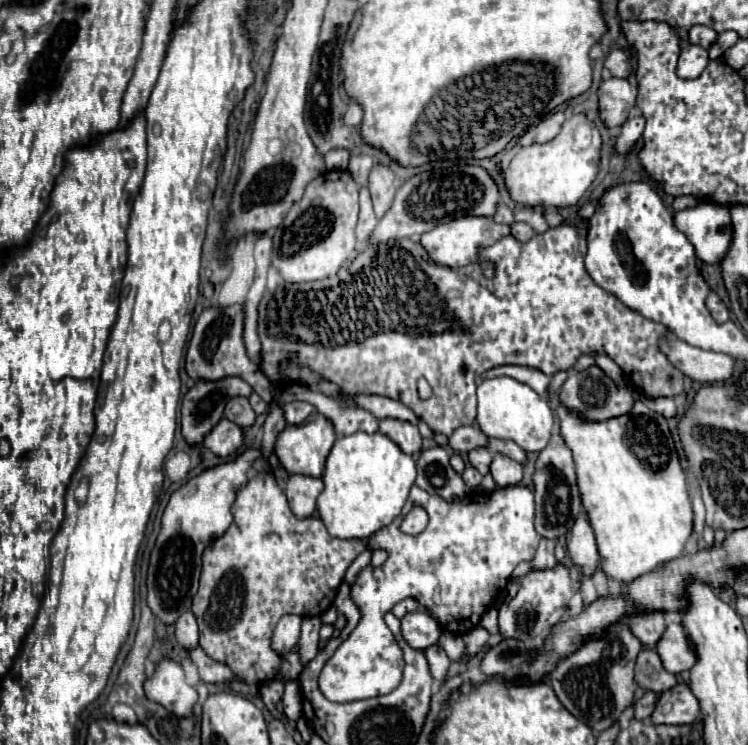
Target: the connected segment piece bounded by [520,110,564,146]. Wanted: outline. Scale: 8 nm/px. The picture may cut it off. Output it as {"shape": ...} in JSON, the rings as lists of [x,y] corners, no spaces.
{"shape":[[[558,110],[558,112],[554,112],[552,116],[548,116],[548,118],[544,118],[538,126],[534,126],[534,128],[530,128],[522,138],[520,138],[520,144],[522,146],[528,146],[528,144],[534,144],[534,142],[538,142],[538,144],[544,144],[544,142],[548,142],[548,140],[552,140],[558,132],[560,132],[560,126],[562,126],[562,122],[564,122],[564,112],[562,110]]]}

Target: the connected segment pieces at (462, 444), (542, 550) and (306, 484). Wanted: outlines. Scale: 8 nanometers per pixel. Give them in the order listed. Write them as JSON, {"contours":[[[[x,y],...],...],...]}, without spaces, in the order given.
{"contours":[[[[460,426],[452,432],[450,446],[462,454],[476,448],[488,448],[488,438],[482,430],[478,430],[478,426]]],[[[542,538],[540,540],[540,546],[536,550],[536,556],[532,560],[532,568],[552,568],[556,564],[556,558],[554,558],[554,546],[556,546],[556,540],[552,538]]],[[[300,474],[290,476],[286,484],[286,496],[292,514],[296,518],[312,518],[316,512],[316,498],[322,492],[322,488],[324,484],[320,478],[310,478]]]]}

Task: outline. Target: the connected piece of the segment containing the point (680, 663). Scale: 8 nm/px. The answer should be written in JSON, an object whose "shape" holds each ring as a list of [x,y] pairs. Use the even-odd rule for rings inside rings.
{"shape":[[[668,624],[664,638],[660,638],[656,646],[656,652],[660,654],[664,668],[672,670],[672,674],[690,670],[698,660],[698,654],[690,644],[682,624]]]}

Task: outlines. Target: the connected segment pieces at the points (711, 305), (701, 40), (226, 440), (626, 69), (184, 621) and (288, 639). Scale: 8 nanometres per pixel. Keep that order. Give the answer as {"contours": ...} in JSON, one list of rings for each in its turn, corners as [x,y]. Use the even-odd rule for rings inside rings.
{"contours":[[[[710,290],[708,296],[706,296],[706,308],[710,310],[710,314],[712,314],[712,318],[714,318],[716,322],[726,322],[726,320],[730,320],[730,312],[728,312],[726,304],[720,300],[720,296],[718,296],[714,290]]],[[[694,26],[692,30],[690,30],[690,42],[692,44],[698,44],[698,46],[702,46],[702,48],[710,48],[710,44],[716,40],[716,32],[712,30],[712,28],[708,28],[708,26]]],[[[222,418],[216,430],[212,430],[212,434],[208,434],[208,438],[204,440],[204,446],[220,458],[236,454],[236,450],[242,444],[244,444],[244,430],[226,418]]],[[[614,48],[608,56],[606,56],[606,62],[604,62],[604,68],[608,68],[612,72],[612,76],[618,76],[618,78],[626,78],[630,72],[632,72],[632,66],[628,62],[628,56]]],[[[184,612],[176,624],[174,624],[174,630],[176,630],[176,640],[180,642],[180,646],[184,646],[186,650],[190,650],[192,646],[198,644],[198,626],[196,626],[196,618],[192,612]]],[[[286,614],[280,618],[274,630],[274,638],[272,638],[272,648],[278,654],[284,656],[296,648],[298,638],[300,638],[300,624],[302,624],[302,618],[294,614]]]]}

